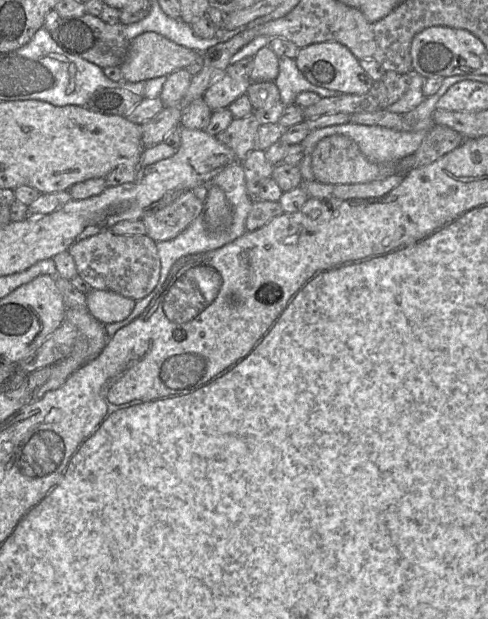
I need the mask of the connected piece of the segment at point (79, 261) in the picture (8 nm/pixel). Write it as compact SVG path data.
M104 230L74 243L67 250L75 262L77 275L90 289L118 293L133 300L148 295L160 276L160 259L156 242L145 235L115 235Z

